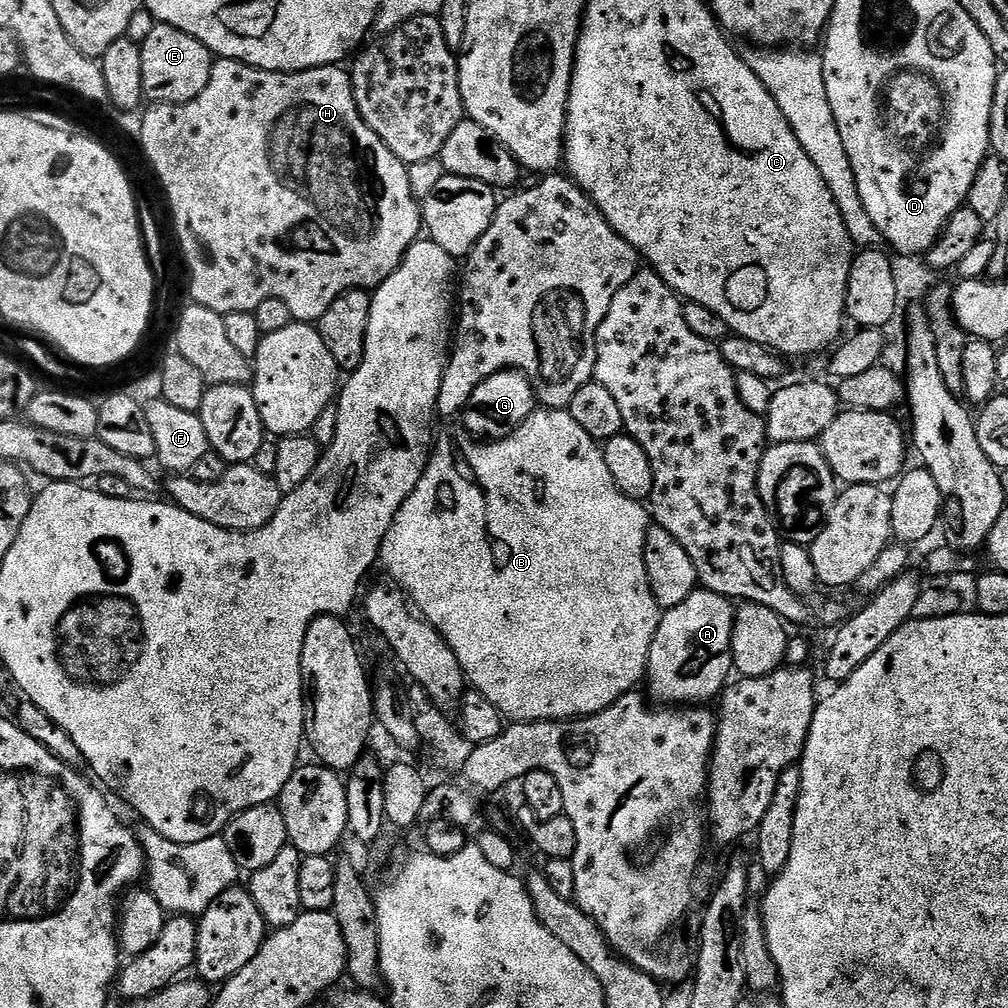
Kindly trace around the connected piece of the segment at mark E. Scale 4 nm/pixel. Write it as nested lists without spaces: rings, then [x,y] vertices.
[[[156,22],[150,36],[140,44],[142,86],[152,104],[185,104],[197,100],[210,82],[214,57],[205,44],[169,24]]]

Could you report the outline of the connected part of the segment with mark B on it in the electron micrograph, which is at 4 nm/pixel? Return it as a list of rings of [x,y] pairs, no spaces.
[[[537,410],[533,412],[530,418],[526,418],[526,422],[522,422],[522,426],[518,426],[518,430],[514,430],[514,434],[510,434],[501,440],[477,442],[475,439],[461,434],[457,440],[444,440],[437,448],[435,445],[434,455],[429,459],[428,468],[425,472],[420,473],[418,486],[414,486],[410,498],[406,498],[406,502],[402,502],[402,506],[396,511],[394,522],[388,528],[388,533],[382,537],[378,564],[379,567],[384,567],[386,575],[393,576],[397,580],[395,583],[398,585],[399,591],[403,592],[405,597],[411,601],[415,611],[423,616],[425,622],[442,636],[450,646],[450,650],[454,650],[454,654],[460,657],[460,665],[464,671],[465,681],[475,691],[481,692],[486,698],[490,698],[490,702],[494,702],[494,706],[498,709],[501,716],[504,717],[505,721],[529,724],[535,720],[574,720],[586,716],[594,716],[597,712],[606,710],[611,704],[618,702],[618,698],[622,698],[627,692],[633,691],[637,687],[636,683],[639,680],[641,683],[645,679],[648,671],[650,646],[654,642],[654,634],[658,630],[662,615],[662,609],[656,603],[654,594],[650,590],[650,582],[646,574],[646,562],[644,561],[644,547],[646,546],[646,534],[649,527],[649,509],[641,501],[631,500],[629,496],[623,496],[620,493],[614,478],[610,478],[610,470],[606,467],[606,458],[604,457],[601,445],[597,441],[592,440],[590,434],[586,434],[586,430],[582,430],[582,426],[578,426],[578,422],[574,422],[574,418],[567,410]]]

